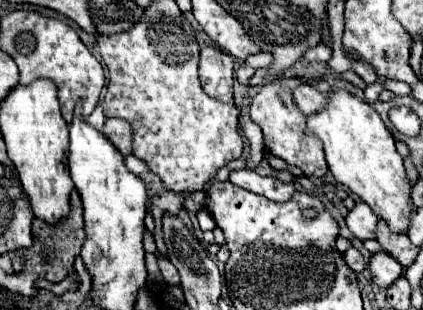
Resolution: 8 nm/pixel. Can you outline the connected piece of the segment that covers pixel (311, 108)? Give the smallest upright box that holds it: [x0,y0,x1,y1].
[292,82,326,114]

